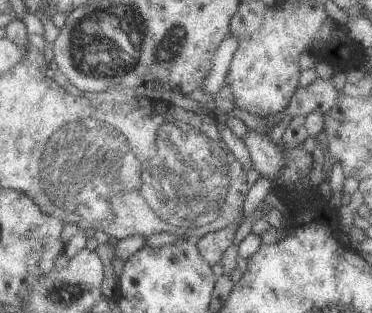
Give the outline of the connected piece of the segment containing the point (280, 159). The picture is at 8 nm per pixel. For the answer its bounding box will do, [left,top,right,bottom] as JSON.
[242,128,286,179]

